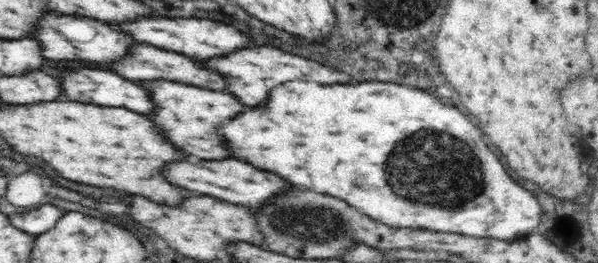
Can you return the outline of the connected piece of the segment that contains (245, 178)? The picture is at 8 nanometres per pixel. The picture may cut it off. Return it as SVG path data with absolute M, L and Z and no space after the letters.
M223 159L223 161L199 161L197 165L191 161L175 161L167 163L163 167L163 175L167 177L169 183L179 185L189 191L197 193L207 193L213 197L219 197L223 201L235 203L235 205L249 205L249 207L259 207L265 203L265 199L273 197L281 189L287 187L287 183L281 177L275 177L273 173L255 169L239 159Z

